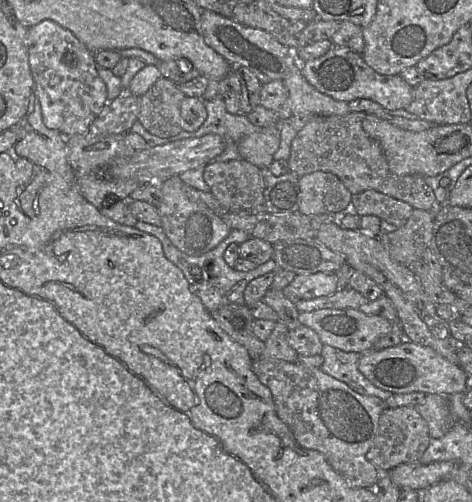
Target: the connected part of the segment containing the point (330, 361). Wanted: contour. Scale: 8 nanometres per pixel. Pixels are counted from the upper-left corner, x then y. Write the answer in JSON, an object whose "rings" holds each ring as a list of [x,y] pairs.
{"rings":[[[323,344],[320,354],[323,364],[320,369],[326,374],[344,382],[361,395],[375,396],[386,401],[394,393],[385,391],[373,385],[358,369],[361,354],[345,352],[335,347]]]}

